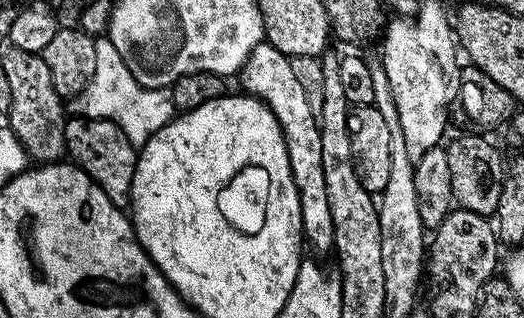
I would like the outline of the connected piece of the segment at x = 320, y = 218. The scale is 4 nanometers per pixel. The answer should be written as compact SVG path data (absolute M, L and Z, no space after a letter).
M268 43L258 44L256 50L246 59L240 73L241 91L248 96L263 100L272 110L288 150L288 162L292 166L292 178L300 194L300 214L302 215L303 237L318 252L330 252L334 247L334 227L332 210L328 206L328 190L324 190L324 161L320 155L320 130L318 120L312 118L308 98L300 87L298 79L292 75L290 57L280 54Z

